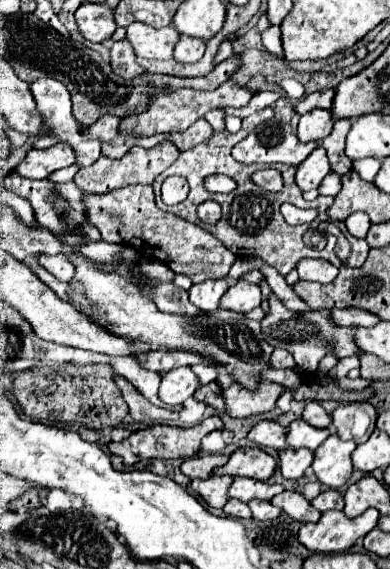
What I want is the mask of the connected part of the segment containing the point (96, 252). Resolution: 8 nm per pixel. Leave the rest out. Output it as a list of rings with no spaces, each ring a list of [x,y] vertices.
[[[88,241],[86,245],[80,245],[78,251],[82,251],[82,255],[86,255],[92,261],[98,263],[116,263],[114,261],[114,253],[122,251],[124,245],[112,245],[112,243],[102,243],[102,241]]]

